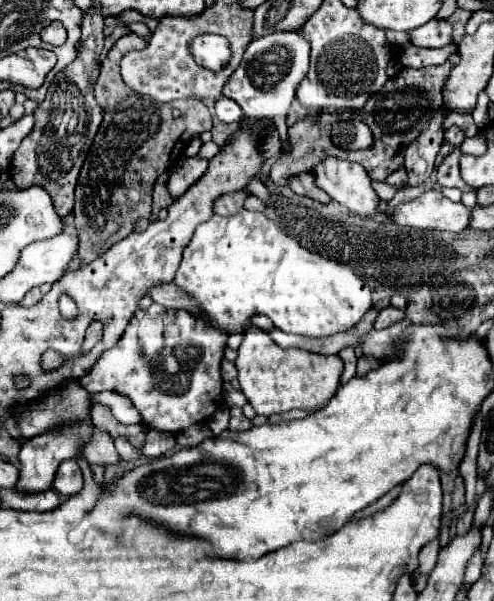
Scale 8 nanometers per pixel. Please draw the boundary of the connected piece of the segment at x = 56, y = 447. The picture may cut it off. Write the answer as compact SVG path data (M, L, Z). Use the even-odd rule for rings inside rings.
M86 419L82 425L76 425L76 427L64 425L64 427L58 427L54 431L48 431L44 435L38 435L38 437L26 441L20 449L20 455L18 455L20 457L20 479L18 479L16 487L22 493L52 489L52 481L54 481L58 465L66 459L76 457L84 449L84 445L88 443L88 439L92 437L92 431L94 431L94 425L90 419Z

